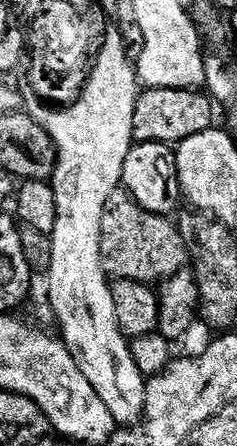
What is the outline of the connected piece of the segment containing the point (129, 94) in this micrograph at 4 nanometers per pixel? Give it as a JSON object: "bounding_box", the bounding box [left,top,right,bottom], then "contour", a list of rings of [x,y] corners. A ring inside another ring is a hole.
{"bounding_box":[36,30,147,426],"contour":[[[117,30],[107,32],[104,33],[96,49],[93,70],[84,81],[86,84],[81,97],[66,106],[63,114],[38,116],[36,119],[47,130],[47,134],[51,134],[57,147],[57,168],[53,171],[51,181],[53,189],[57,191],[55,194],[57,217],[51,242],[51,266],[47,273],[49,279],[47,304],[52,309],[55,324],[61,327],[60,339],[75,355],[79,370],[83,372],[87,381],[91,382],[92,389],[99,394],[99,398],[110,410],[115,424],[137,426],[142,423],[145,414],[147,377],[139,370],[130,341],[119,326],[119,318],[115,314],[111,280],[106,273],[105,265],[101,263],[101,223],[111,194],[122,187],[123,162],[127,162],[127,154],[135,143],[133,123],[139,95],[139,81],[134,61],[129,56],[126,37]]]}

